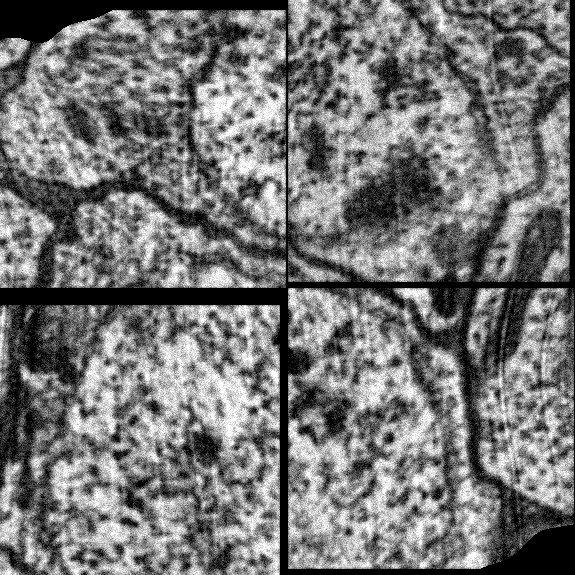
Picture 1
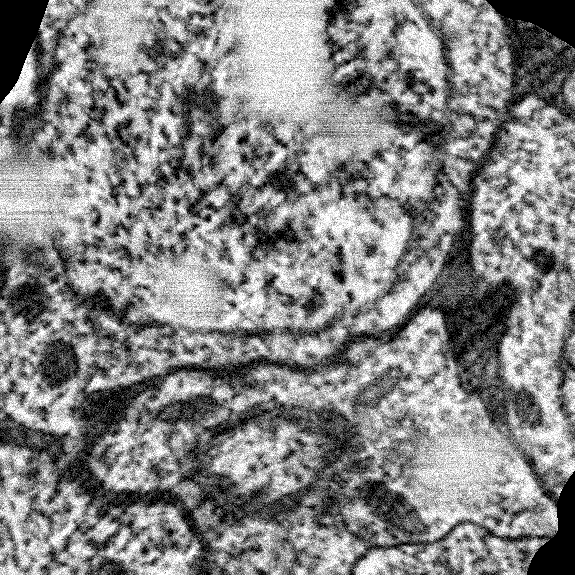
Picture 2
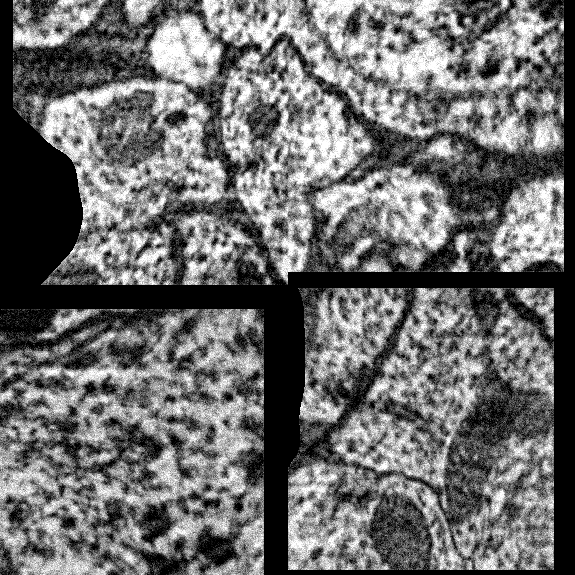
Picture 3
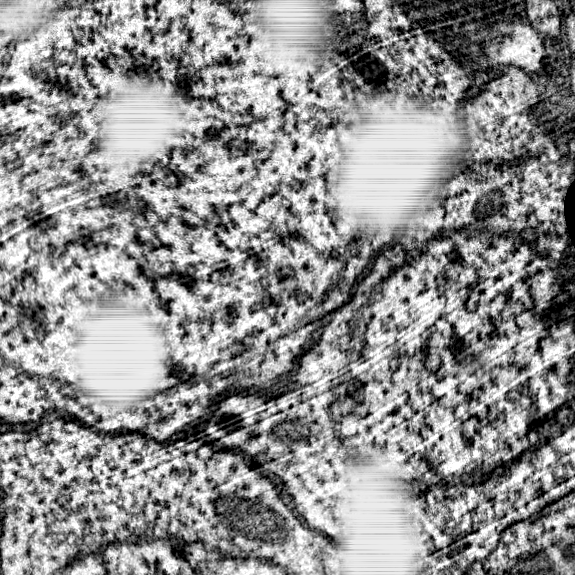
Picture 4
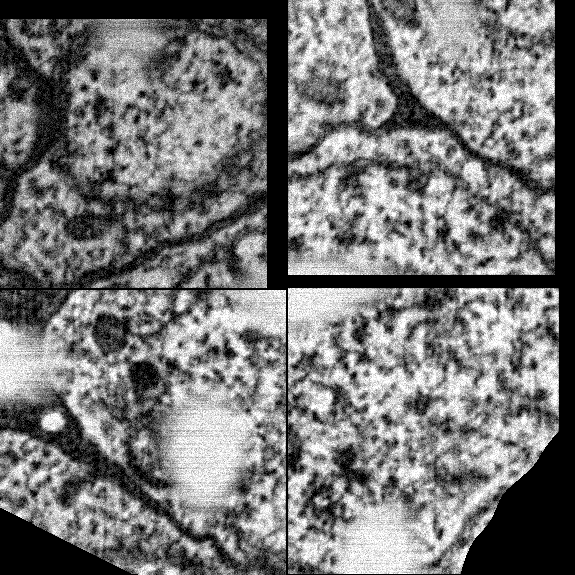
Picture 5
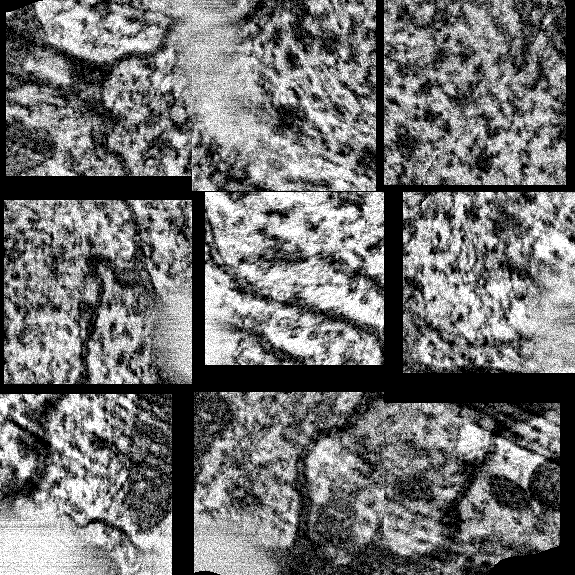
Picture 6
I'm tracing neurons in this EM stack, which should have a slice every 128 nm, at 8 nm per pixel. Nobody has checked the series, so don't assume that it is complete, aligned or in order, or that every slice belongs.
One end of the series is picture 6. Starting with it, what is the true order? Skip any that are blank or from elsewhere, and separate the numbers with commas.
6, 3, 2, 5, 4, 1

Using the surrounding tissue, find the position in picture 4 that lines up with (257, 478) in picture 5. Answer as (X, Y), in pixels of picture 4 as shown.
(216, 49)

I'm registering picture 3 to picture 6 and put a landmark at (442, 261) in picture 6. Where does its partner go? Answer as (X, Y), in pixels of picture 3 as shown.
(417, 16)

